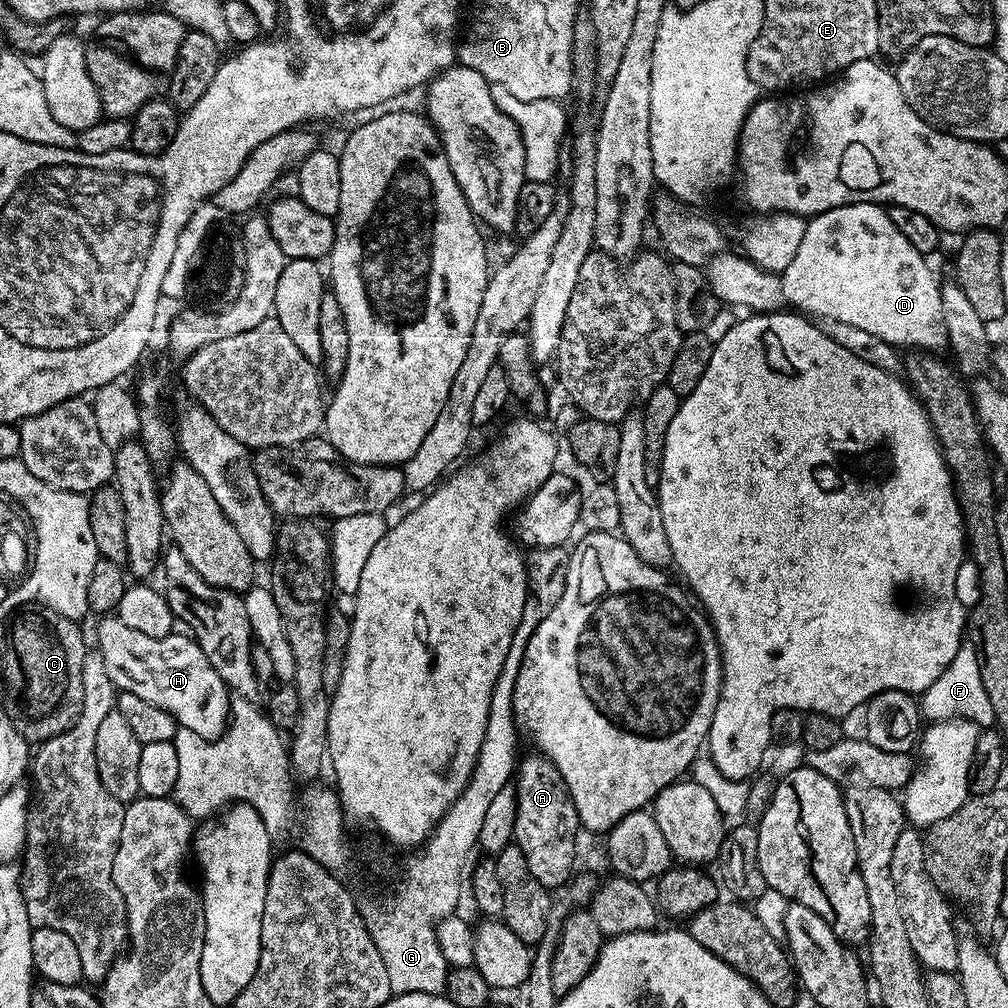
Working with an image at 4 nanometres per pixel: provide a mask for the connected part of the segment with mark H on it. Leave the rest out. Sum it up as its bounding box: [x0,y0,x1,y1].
[94,614,230,740]

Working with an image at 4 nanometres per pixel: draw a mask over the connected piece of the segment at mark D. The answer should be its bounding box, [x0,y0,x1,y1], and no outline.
[706,204,948,353]

